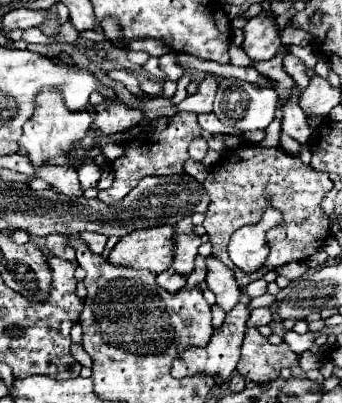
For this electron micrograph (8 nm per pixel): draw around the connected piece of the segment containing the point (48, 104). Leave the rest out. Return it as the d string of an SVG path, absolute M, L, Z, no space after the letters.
M47 87L47 89L41 89L35 99L35 111L31 119L23 125L23 137L19 141L19 147L27 149L33 165L45 165L49 157L67 155L69 149L73 149L73 143L85 137L85 133L89 131L89 125L91 125L91 117L87 109L79 109L79 111L67 109L61 91Z

